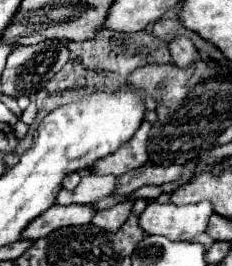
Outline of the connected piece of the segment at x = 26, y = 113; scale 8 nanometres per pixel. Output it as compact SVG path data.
M36 95L29 96L30 104L22 113L21 120L27 125L31 125L37 116Z

